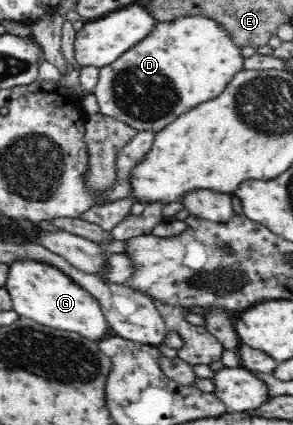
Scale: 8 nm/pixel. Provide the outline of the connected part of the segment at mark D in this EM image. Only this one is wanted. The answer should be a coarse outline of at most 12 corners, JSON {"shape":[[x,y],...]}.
{"shape":[[215,19],[157,22],[102,67],[99,113],[157,134],[244,69]]}

